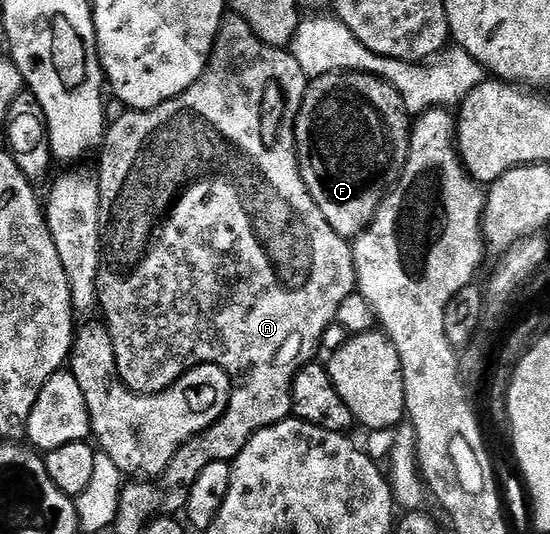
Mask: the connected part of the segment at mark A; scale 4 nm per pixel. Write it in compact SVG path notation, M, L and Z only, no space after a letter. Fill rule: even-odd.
M232 17L227 20L226 25L221 26L220 34L216 37L216 43L212 46L212 55L208 59L206 69L212 71L204 71L195 81L194 85L190 85L190 89L186 89L181 95L176 95L170 101L166 101L162 105L158 105L153 111L133 111L125 110L124 116L117 121L116 124L107 128L106 134L102 139L100 151L100 172L98 178L100 181L100 234L102 236L102 246L100 249L100 273L98 276L98 304L104 310L102 316L103 322L106 324L110 337L112 338L111 352L116 357L116 373L120 376L120 380L124 382L124 386L136 392L137 395L155 395L157 391L165 391L166 388L173 383L175 379L185 378L188 370L191 367L196 367L200 363L217 363L220 368L226 373L232 371L230 378L240 375L240 383L244 383L244 387L248 387L248 399L244 403L248 403L248 407L254 405L254 409L242 409L240 399L236 399L236 405L232 407L232 413L226 417L222 417L207 430L200 435L191 439L189 443L184 443L183 446L177 448L171 457L171 461L162 473L160 481L162 481L168 494L174 496L174 501L178 507L183 506L188 497L188 490L199 476L199 473L208 465L214 462L231 462L240 455L242 449L248 444L249 437L255 431L260 431L264 427L270 427L282 420L289 418L292 412L292 381L296 378L296 372L307 363L313 362L317 358L316 350L319 352L322 347L322 340L326 329L331 323L336 322L336 314L338 313L338 305L342 305L342 301L346 301L346 297L350 297L357 290L356 285L356 266L354 265L354 257L352 256L352 243L349 240L343 239L333 227L326 221L326 217L322 217L320 206L314 201L314 197L310 197L310 193L306 189L304 179L300 175L300 161L296 157L296 124L294 119L294 99L292 103L292 91L288 87L284 87L284 79L301 79L305 78L302 65L298 65L298 61L292 56L291 50L282 47L271 47L268 43L263 43L258 36L253 35L248 29L247 23L239 18Z

